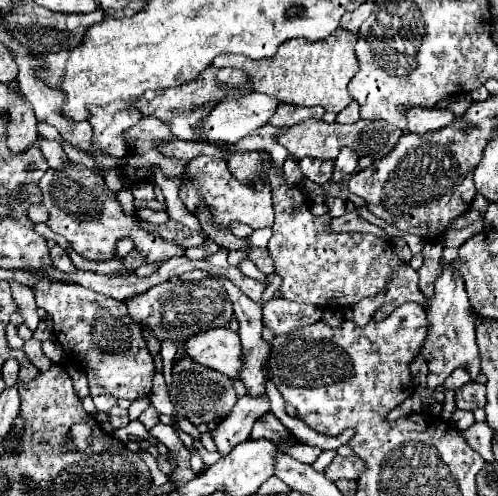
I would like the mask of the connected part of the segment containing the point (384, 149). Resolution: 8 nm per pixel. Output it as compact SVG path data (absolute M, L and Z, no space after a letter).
M307 118L291 128L281 128L277 134L275 134L275 140L287 148L287 152L295 158L295 160L301 160L305 156L311 156L311 158L321 158L321 160L335 160L337 154L339 154L339 148L341 146L349 146L353 148L359 156L373 156L373 160L377 162L379 158L387 156L393 148L395 148L395 142L399 140L403 132L397 130L395 126L387 124L387 122L371 122L371 120L359 120L351 126L347 124L327 124L323 120L315 120L315 118Z

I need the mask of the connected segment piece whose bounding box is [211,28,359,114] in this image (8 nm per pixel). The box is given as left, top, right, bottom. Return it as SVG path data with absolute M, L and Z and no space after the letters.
M337 28L333 34L319 42L307 42L303 38L287 40L269 60L251 60L243 56L221 54L211 64L217 68L245 70L255 92L273 96L279 102L295 106L321 106L325 112L337 114L353 102L347 84L359 70L359 62L353 50L357 38L357 34Z

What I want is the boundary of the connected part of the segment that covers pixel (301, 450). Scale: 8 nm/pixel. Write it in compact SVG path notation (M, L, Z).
M299 444L299 446L289 446L287 454L299 462L305 464L313 464L319 458L319 448L315 446L307 446L307 444Z

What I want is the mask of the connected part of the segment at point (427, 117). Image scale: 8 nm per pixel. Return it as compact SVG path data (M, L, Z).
M409 108L405 112L407 118L407 130L415 134L425 134L433 130L441 130L443 126L451 126L455 116L447 110L439 108Z

